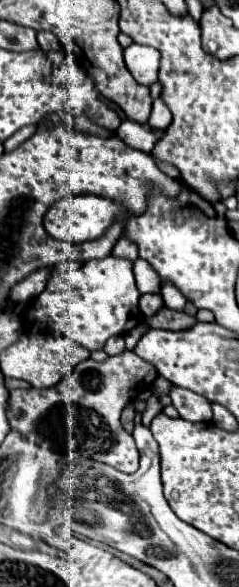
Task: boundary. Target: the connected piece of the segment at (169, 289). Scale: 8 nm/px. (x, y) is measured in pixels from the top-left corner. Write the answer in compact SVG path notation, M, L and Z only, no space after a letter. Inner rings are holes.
M170 282L162 284L162 300L172 310L184 310L184 304L186 304L186 298L182 296L182 292Z

